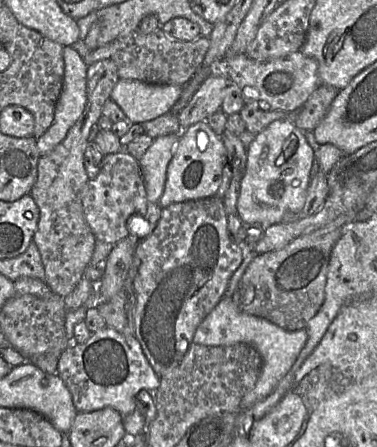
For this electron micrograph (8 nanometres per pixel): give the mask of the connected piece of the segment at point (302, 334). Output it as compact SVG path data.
M225 296L204 318L195 331L193 342L204 346L231 346L244 343L257 350L262 359L262 369L254 385L241 399L240 409L249 410L254 404L268 397L279 382L289 373L307 342L305 329L287 331L270 321L241 311L232 296Z

